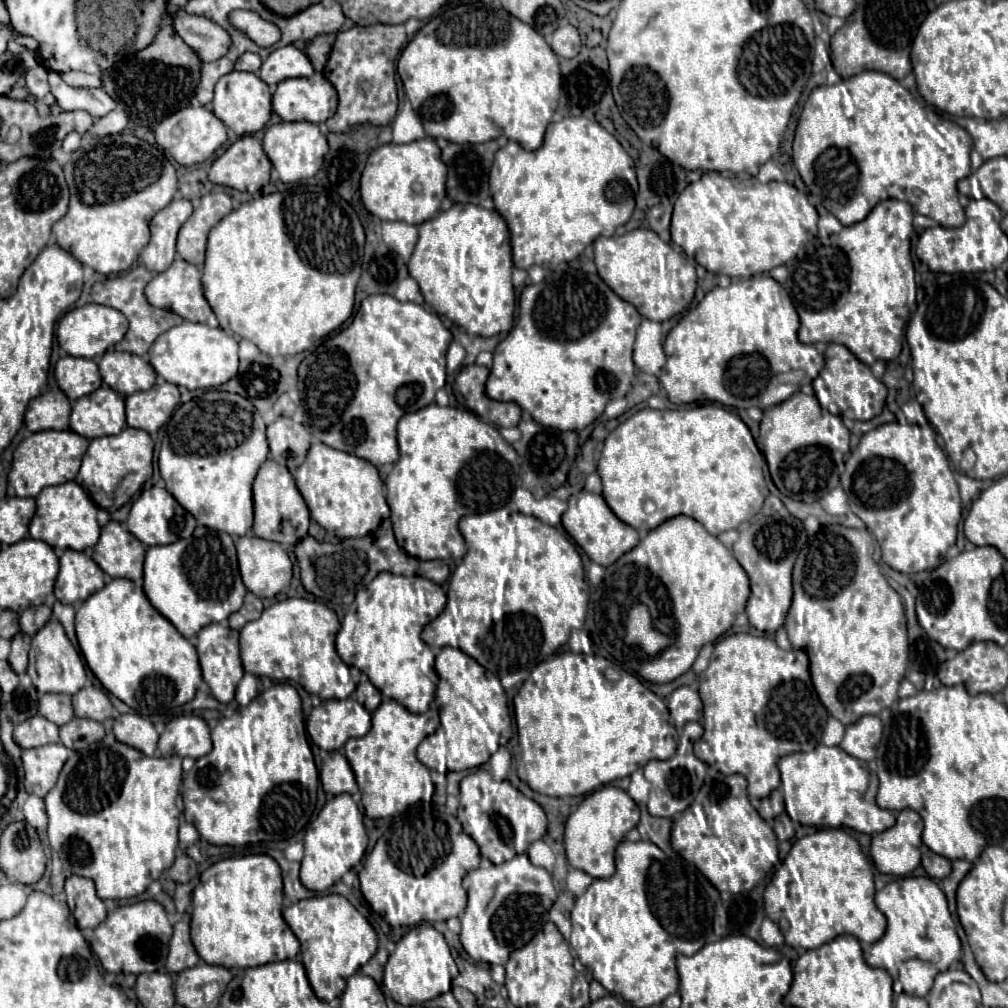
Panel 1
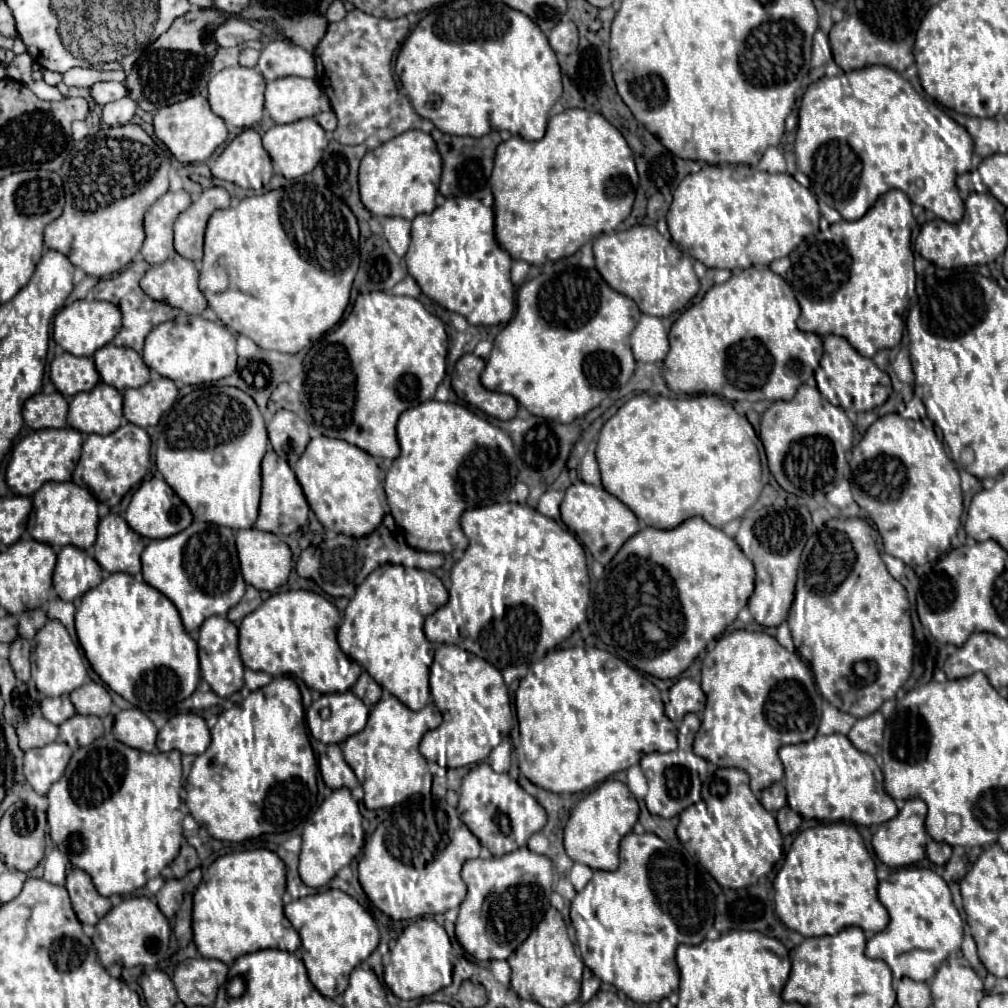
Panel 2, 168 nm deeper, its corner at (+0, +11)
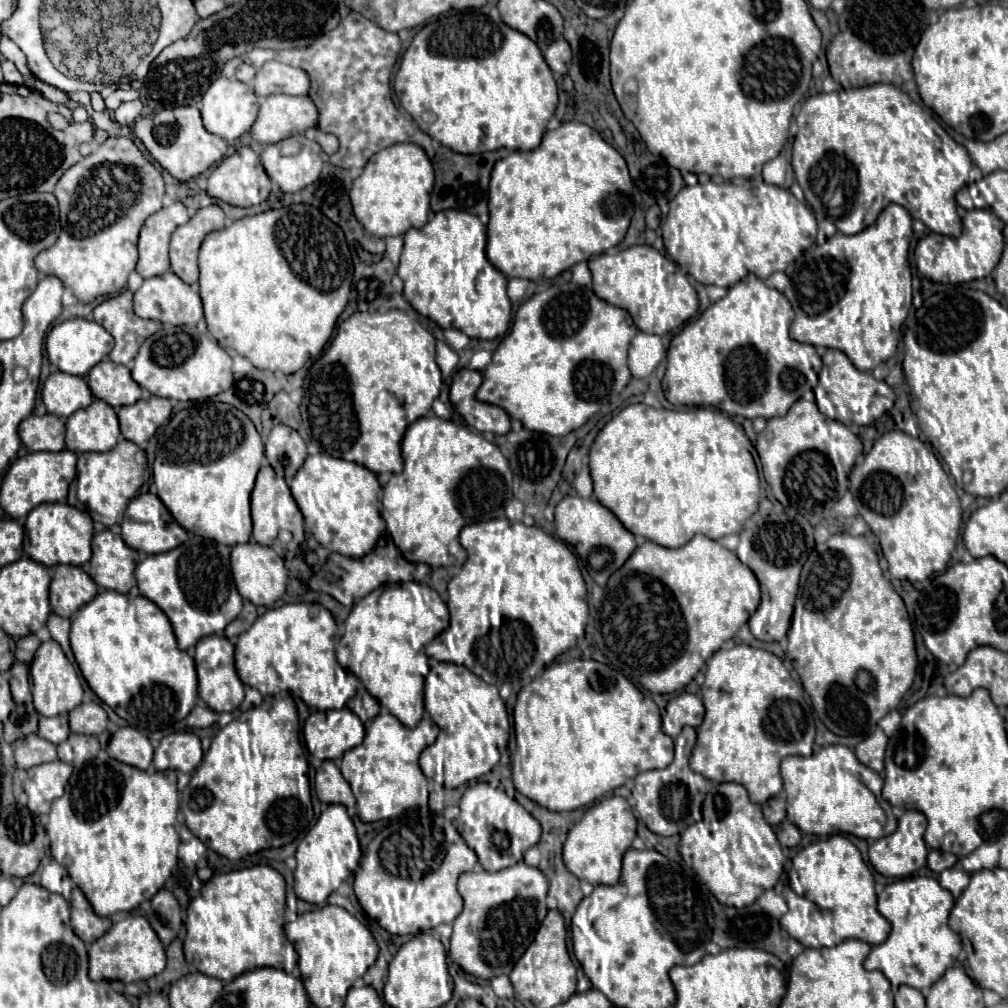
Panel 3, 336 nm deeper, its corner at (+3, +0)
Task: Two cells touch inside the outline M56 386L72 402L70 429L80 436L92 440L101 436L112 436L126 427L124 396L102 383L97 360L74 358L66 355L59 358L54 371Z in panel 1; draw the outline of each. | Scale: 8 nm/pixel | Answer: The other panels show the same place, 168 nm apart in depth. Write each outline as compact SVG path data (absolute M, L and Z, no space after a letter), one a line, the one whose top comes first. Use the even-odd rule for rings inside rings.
M66 355L59 358L54 372L56 386L72 403L102 386L98 363L94 359Z
M102 383L95 392L72 403L70 429L92 440L119 434L126 427L124 396Z

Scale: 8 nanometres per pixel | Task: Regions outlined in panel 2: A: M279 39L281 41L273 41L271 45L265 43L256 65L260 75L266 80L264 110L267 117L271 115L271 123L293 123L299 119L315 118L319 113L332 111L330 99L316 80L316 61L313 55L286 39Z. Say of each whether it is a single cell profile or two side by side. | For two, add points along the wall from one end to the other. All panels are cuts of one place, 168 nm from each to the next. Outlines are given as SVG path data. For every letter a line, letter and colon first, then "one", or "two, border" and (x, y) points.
A: two, border (315, 78), (288, 75), (266, 82)

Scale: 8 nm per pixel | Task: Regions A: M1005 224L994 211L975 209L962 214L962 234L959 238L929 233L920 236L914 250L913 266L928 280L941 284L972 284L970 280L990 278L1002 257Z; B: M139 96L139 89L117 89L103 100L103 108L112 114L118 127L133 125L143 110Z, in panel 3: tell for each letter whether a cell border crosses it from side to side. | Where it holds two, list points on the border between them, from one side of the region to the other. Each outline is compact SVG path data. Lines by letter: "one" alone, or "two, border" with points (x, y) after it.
A: one
B: two, border (138, 99), (124, 101), (113, 114)

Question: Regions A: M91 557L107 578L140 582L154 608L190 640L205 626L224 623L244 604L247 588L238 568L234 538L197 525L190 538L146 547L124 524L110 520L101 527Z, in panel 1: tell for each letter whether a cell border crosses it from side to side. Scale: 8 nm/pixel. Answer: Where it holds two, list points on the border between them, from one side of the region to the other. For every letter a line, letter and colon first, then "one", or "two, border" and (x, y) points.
A: two, border (146, 547), (143, 559), (143, 577), (140, 582)

